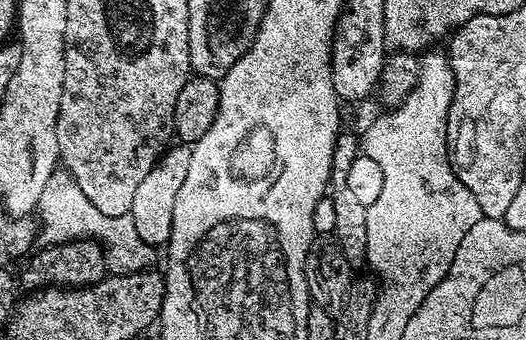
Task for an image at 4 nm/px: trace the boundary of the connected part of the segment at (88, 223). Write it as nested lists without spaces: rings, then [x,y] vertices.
[[[59,167],[51,173],[39,195],[39,203],[36,208],[38,219],[37,241],[40,246],[52,247],[64,245],[75,240],[102,241],[105,248],[105,259],[115,273],[128,272],[142,246],[136,230],[134,217],[130,213],[121,216],[105,215],[99,207],[95,207],[91,199],[83,194],[79,185],[75,183],[74,176],[64,167]]]

